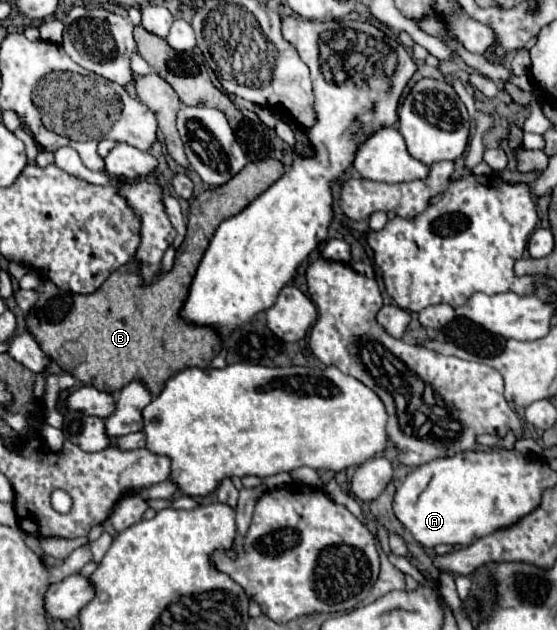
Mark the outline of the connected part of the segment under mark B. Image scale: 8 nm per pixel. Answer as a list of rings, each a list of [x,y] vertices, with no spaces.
[[[268,158],[262,162],[252,162],[246,164],[234,178],[230,178],[230,182],[212,190],[204,190],[192,198],[188,234],[182,246],[176,250],[174,266],[168,272],[160,272],[152,284],[144,284],[138,260],[130,260],[112,272],[110,278],[88,296],[60,290],[50,280],[44,280],[36,288],[40,294],[38,302],[26,316],[28,332],[36,338],[44,354],[60,362],[64,370],[68,370],[68,366],[62,362],[62,352],[66,352],[66,342],[70,340],[70,374],[80,382],[104,392],[116,392],[132,380],[142,380],[156,398],[162,392],[162,386],[176,372],[190,366],[208,368],[210,360],[222,350],[224,340],[218,330],[210,326],[198,326],[180,320],[180,310],[188,298],[190,282],[218,224],[244,210],[282,174],[284,166],[278,160]]]

